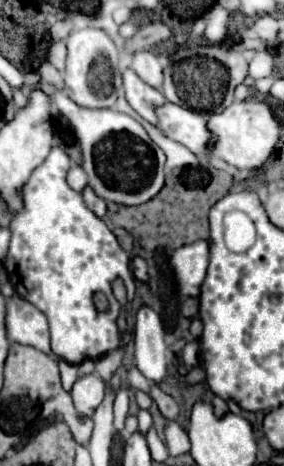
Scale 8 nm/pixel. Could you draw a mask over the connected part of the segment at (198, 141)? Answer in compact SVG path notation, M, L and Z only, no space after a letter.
M165 102L163 106L155 108L155 112L157 112L157 126L171 140L185 144L199 158L209 154L207 146L213 142L213 136L207 130L203 116L199 116L197 112L191 112L183 106L171 104L171 102Z

